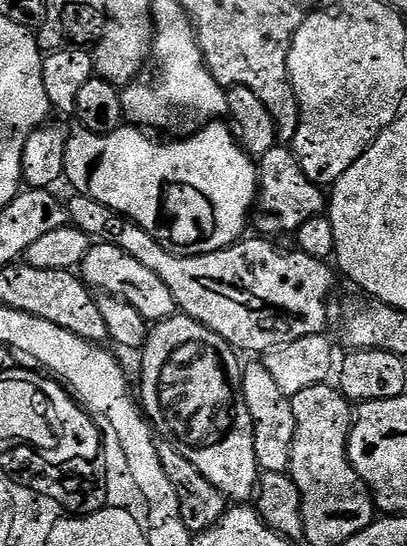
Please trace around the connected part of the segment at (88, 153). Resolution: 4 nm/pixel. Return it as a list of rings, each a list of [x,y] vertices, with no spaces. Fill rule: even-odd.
[[[222,120],[207,121],[198,132],[192,136],[180,140],[162,140],[160,136],[146,131],[143,127],[131,124],[122,124],[118,129],[111,130],[109,133],[96,134],[89,130],[78,128],[77,131],[67,135],[66,164],[64,165],[65,181],[70,182],[81,197],[94,199],[96,203],[102,204],[111,210],[118,211],[124,217],[128,217],[132,222],[138,223],[144,231],[150,232],[164,246],[172,248],[176,254],[209,254],[212,251],[225,250],[231,245],[235,245],[242,237],[248,218],[248,212],[253,211],[259,193],[259,167],[251,154],[241,145],[235,131]]]

